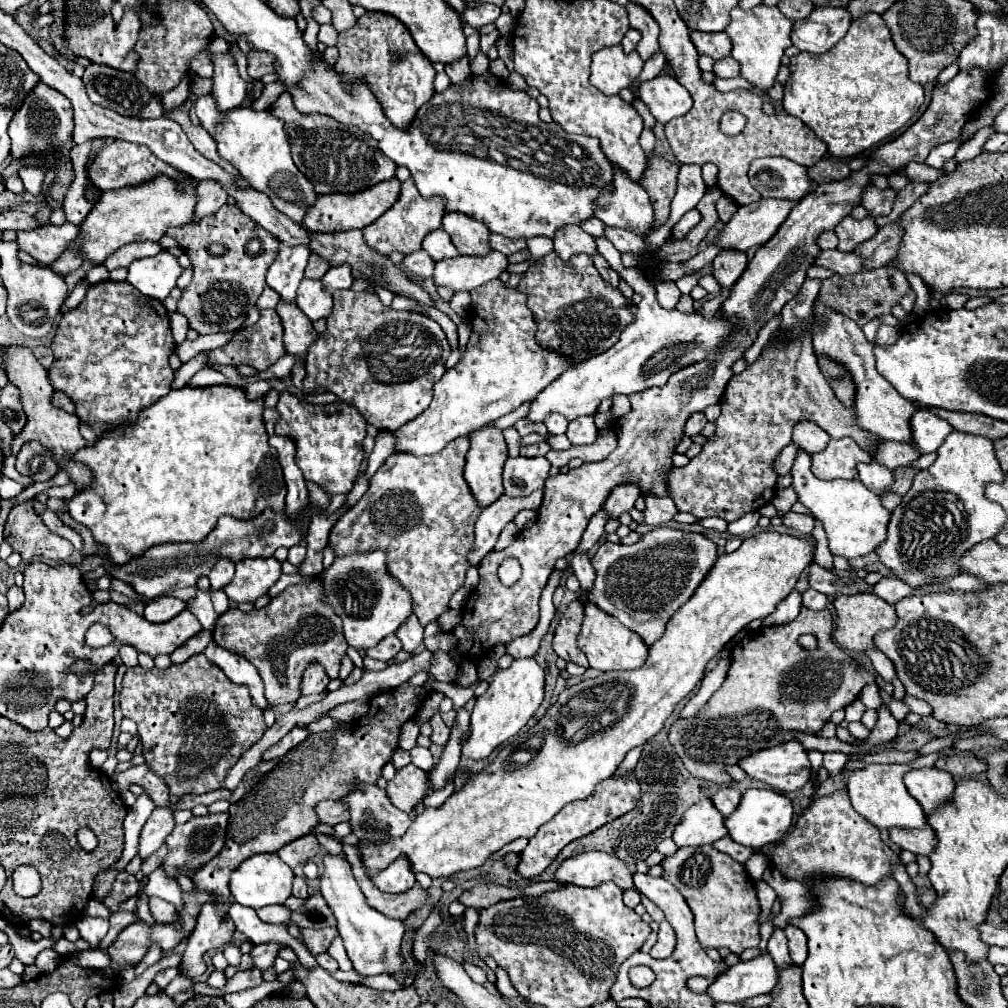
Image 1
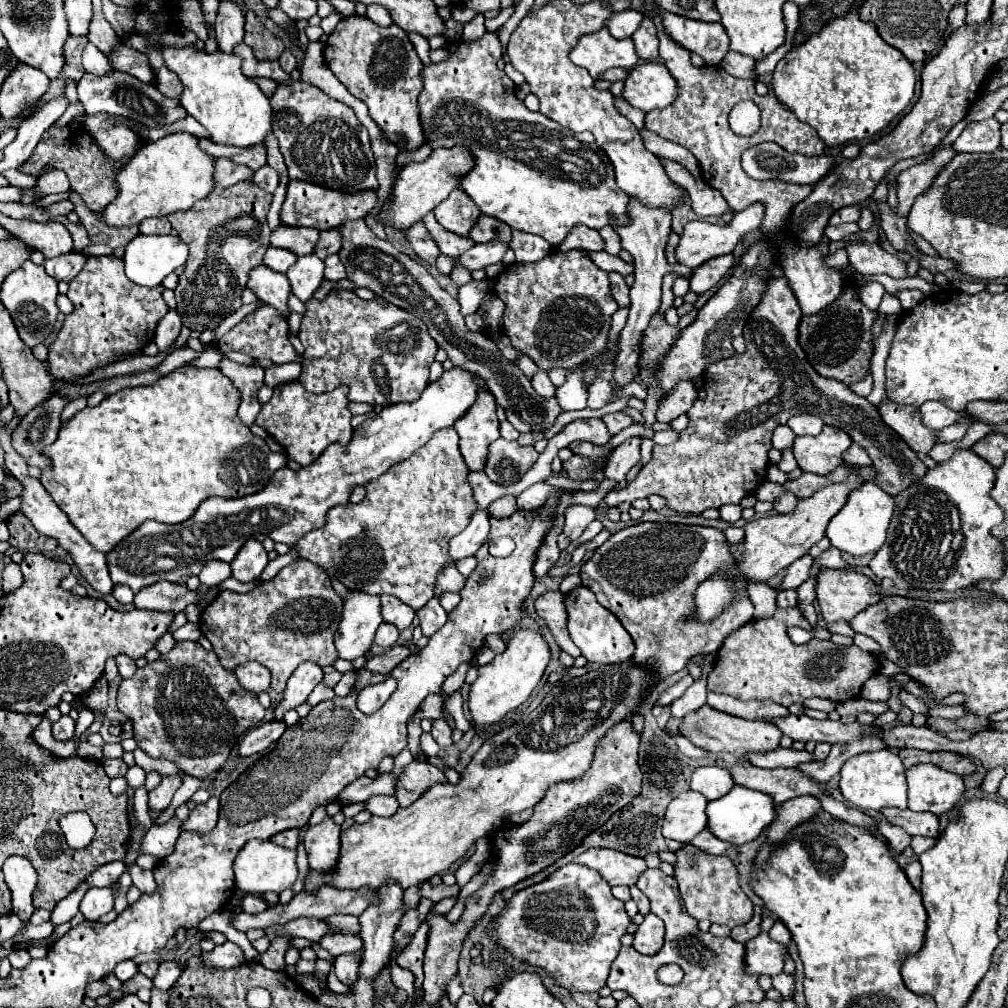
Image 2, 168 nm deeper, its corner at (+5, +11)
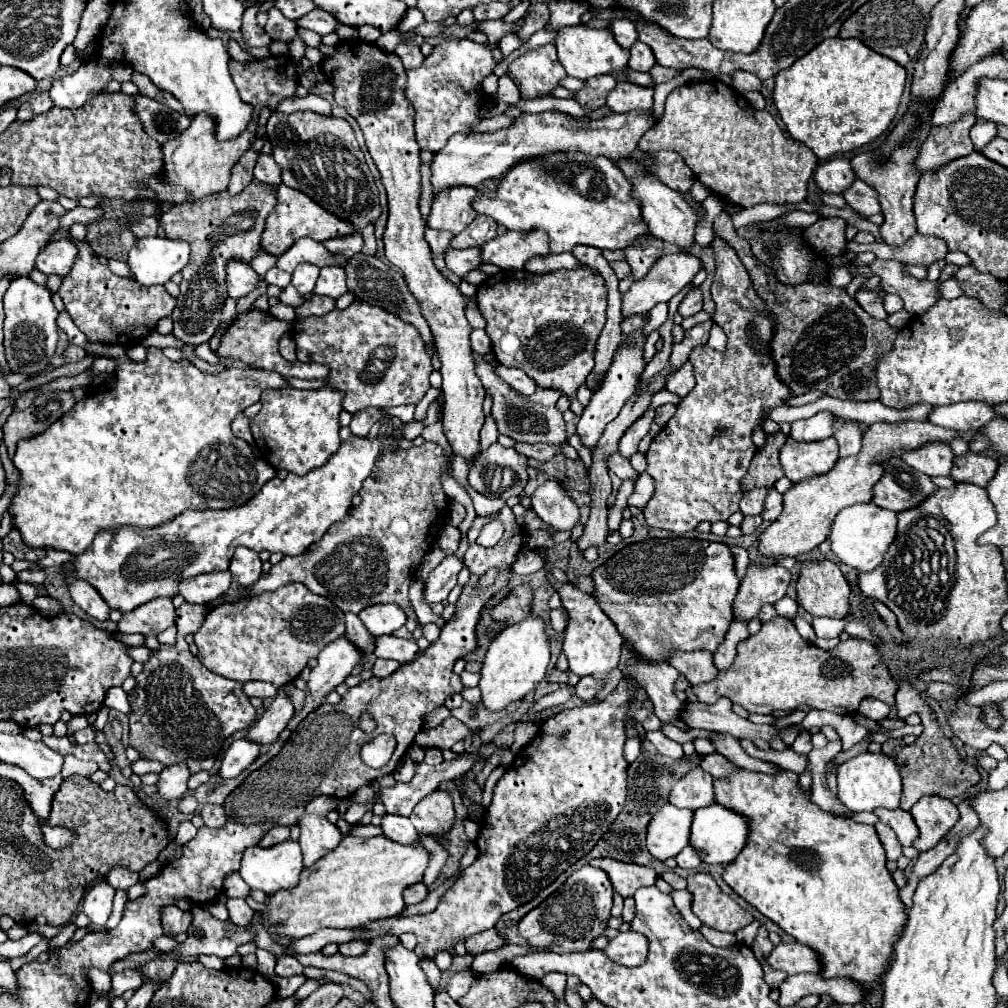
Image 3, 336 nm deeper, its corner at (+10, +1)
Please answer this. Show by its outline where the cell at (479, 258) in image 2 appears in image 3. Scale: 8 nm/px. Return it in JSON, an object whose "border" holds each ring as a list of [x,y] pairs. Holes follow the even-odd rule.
{"border":[[[508,230],[482,246],[482,262],[496,264],[502,270],[520,270],[530,258],[548,254],[548,234],[542,230],[532,230],[532,234]]]}

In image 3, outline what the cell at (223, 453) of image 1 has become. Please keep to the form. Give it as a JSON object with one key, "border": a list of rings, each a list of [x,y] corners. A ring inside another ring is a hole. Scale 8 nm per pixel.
{"border":[[[60,312],[58,328],[66,332],[70,344],[86,346],[90,354],[118,358],[114,372],[118,376],[114,376],[112,388],[88,392],[46,432],[18,442],[12,464],[20,474],[20,482],[8,512],[26,546],[66,550],[78,556],[88,550],[100,528],[124,524],[154,528],[188,508],[220,510],[242,506],[258,494],[258,484],[264,486],[276,476],[276,470],[266,460],[258,460],[252,448],[232,434],[230,424],[244,408],[258,402],[264,390],[288,386],[280,374],[252,368],[226,368],[206,374],[190,362],[168,360],[160,348],[148,348],[148,358],[132,364],[124,358],[122,346],[90,344],[66,312]]]}

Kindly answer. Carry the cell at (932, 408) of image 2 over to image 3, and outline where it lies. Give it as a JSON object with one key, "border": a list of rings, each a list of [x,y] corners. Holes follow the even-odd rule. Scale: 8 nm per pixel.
{"border":[[[958,402],[952,406],[936,406],[928,420],[952,430],[972,430],[984,426],[994,416],[996,410],[988,402]]]}

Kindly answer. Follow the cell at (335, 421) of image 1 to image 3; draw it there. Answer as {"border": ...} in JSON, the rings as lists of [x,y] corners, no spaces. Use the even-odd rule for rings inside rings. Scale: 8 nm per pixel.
{"border":[[[278,388],[266,390],[260,398],[262,410],[252,418],[254,442],[268,464],[304,476],[308,470],[324,466],[328,458],[340,448],[338,414],[342,410],[344,392],[332,388],[296,390]]]}

